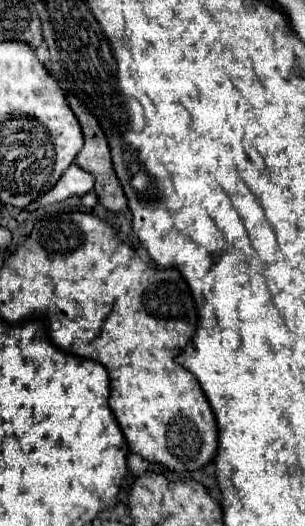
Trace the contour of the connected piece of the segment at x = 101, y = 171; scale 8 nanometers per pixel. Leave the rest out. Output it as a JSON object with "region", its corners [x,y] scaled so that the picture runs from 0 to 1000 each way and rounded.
{"region":[[[223,181],[223,200],[230,200],[230,207],[243,211],[249,226],[262,230],[262,241],[269,241],[269,253],[275,253],[275,279],[269,279],[269,287],[262,287],[256,298],[249,298],[249,310],[256,310],[275,325],[289,325],[289,329],[308,337],[308,344],[315,344],[308,367],[321,371],[321,382],[328,382],[354,401],[367,401],[367,405],[413,405],[413,401],[420,401],[413,375],[407,375],[407,363],[400,363],[400,356],[393,356],[393,348],[387,348],[387,340],[380,340],[380,329],[374,329],[374,321],[367,321],[361,283],[354,283],[348,260],[341,260],[341,253],[334,253],[321,230],[308,226],[308,219],[289,215],[289,207],[282,207],[249,184]]]}

